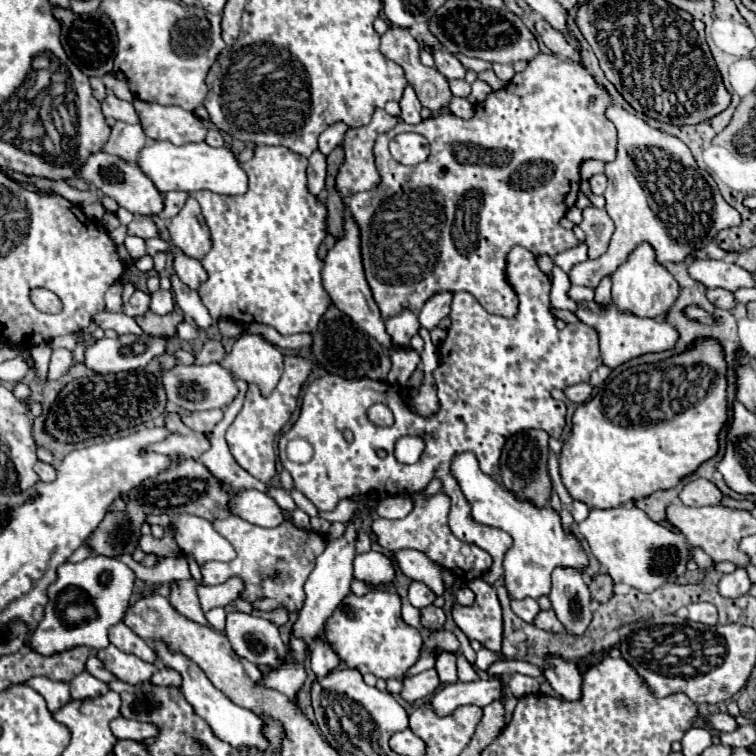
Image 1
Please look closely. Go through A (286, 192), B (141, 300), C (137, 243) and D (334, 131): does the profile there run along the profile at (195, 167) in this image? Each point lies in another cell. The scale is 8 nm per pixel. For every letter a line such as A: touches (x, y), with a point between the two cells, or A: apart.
A: touches (225, 194)
B: apart
C: apart
D: apart

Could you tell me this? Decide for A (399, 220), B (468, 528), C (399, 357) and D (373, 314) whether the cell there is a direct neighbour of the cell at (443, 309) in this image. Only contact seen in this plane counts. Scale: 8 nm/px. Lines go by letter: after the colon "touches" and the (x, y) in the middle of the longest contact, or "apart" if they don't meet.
A: touches (433, 294)
B: touches (451, 304)
C: apart
D: apart

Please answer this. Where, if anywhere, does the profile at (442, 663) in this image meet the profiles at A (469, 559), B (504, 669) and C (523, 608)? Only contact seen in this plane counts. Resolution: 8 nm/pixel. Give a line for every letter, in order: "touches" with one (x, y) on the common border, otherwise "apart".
A: apart
B: apart
C: apart

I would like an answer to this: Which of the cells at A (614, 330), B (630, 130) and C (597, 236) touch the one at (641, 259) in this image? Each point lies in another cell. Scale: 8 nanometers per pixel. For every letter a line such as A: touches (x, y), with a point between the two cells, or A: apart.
A: touches (631, 314)
B: touches (634, 249)
C: apart

